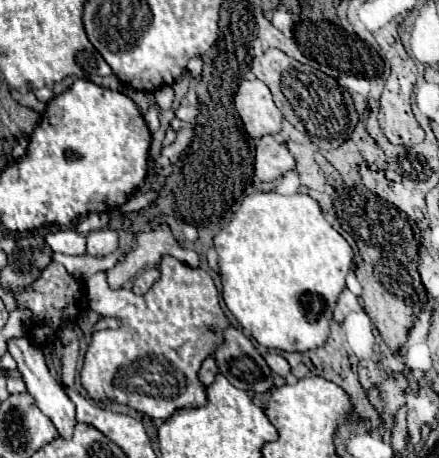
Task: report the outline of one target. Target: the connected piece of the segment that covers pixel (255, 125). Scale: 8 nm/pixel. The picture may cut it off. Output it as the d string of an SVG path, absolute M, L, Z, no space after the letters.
M243 80L235 96L235 110L241 116L251 138L277 134L281 130L283 114L273 102L273 96L261 80Z

